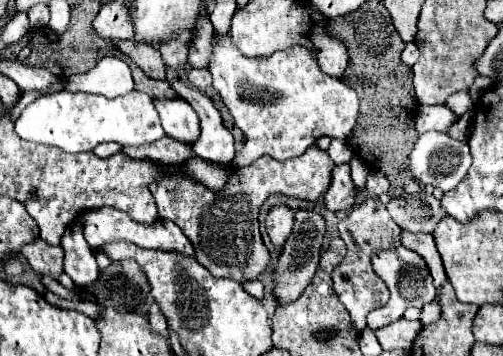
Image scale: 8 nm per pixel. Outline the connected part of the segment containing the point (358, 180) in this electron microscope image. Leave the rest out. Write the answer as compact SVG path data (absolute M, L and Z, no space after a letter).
M354 156L350 162L353 183L357 189L364 190L366 178L370 172L369 168L357 156Z

